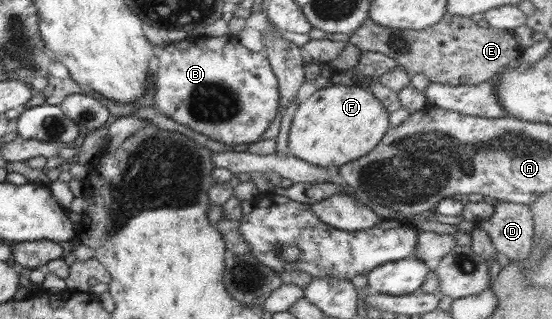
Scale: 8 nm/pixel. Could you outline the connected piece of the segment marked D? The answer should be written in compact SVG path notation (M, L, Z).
M497 201L494 207L495 210L491 218L481 220L480 223L476 223L476 226L482 228L489 235L496 251L505 254L510 262L520 262L520 260L531 256L536 232L529 205Z

